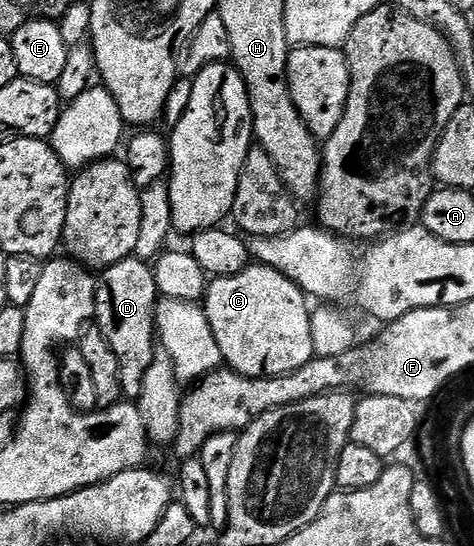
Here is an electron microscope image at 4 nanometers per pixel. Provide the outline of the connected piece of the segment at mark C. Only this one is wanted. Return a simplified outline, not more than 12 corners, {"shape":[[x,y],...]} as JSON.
{"shape":[[250,263],[203,297],[221,359],[241,376],[314,358],[311,307]]}

